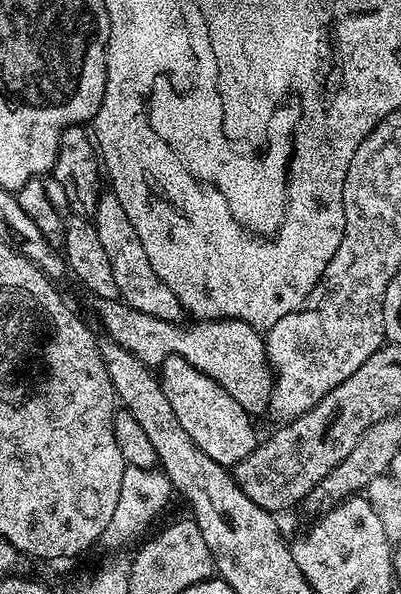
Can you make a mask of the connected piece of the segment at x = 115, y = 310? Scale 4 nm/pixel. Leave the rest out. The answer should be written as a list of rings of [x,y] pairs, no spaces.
[[[97,299],[93,304],[95,311],[98,312],[98,321],[102,324],[103,331],[110,336],[107,338],[113,344],[124,347],[129,353],[139,357],[145,365],[158,367],[167,357],[183,357],[189,365],[196,367],[196,371],[208,375],[216,384],[224,387],[224,391],[228,391],[228,395],[232,395],[232,399],[236,399],[236,403],[240,403],[240,407],[244,407],[247,413],[257,415],[261,409],[267,408],[272,388],[272,371],[266,360],[266,342],[263,334],[247,321],[202,319],[194,323],[198,325],[190,325],[186,330],[182,330],[181,324],[161,321],[152,315],[144,315],[144,311],[136,311],[131,305],[118,299],[113,301]]]

